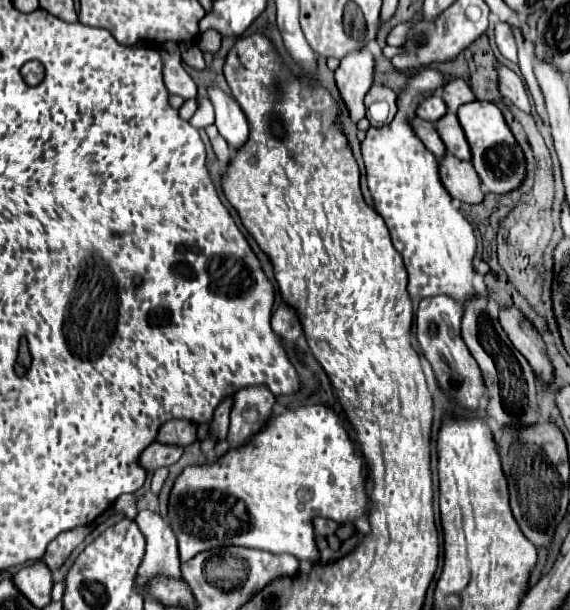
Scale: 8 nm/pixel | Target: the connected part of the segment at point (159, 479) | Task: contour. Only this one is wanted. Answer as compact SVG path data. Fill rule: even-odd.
M159 468L159 470L153 474L151 490L153 490L153 494L155 494L155 496L159 496L159 494L161 494L161 488L163 488L163 484L165 484L165 480L167 480L167 474L169 474L169 470L167 470L167 468Z

